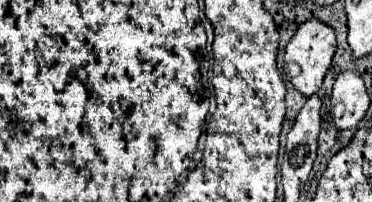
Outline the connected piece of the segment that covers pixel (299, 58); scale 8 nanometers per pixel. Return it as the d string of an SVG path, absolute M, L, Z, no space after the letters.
M312 18L312 20L306 20L302 26L298 26L294 38L292 38L292 40L288 42L288 46L286 46L286 56L284 56L284 60L292 60L292 62L296 62L296 64L302 68L302 72L290 80L292 86L294 86L302 96L310 98L312 94L316 94L316 92L320 90L322 78L326 76L326 72L328 72L328 68L330 68L330 62L332 62L334 52L336 52L336 34L334 34L334 30L332 30L328 24L324 24L324 22Z

